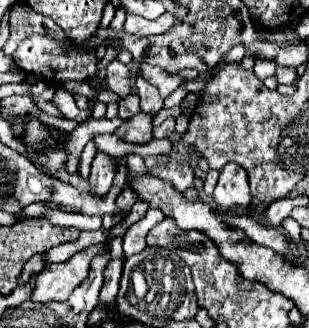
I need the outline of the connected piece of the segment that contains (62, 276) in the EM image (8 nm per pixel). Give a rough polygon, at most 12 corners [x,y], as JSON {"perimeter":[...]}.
{"perimeter":[[92,245],[64,263],[46,265],[34,303],[64,301],[104,255]]}

